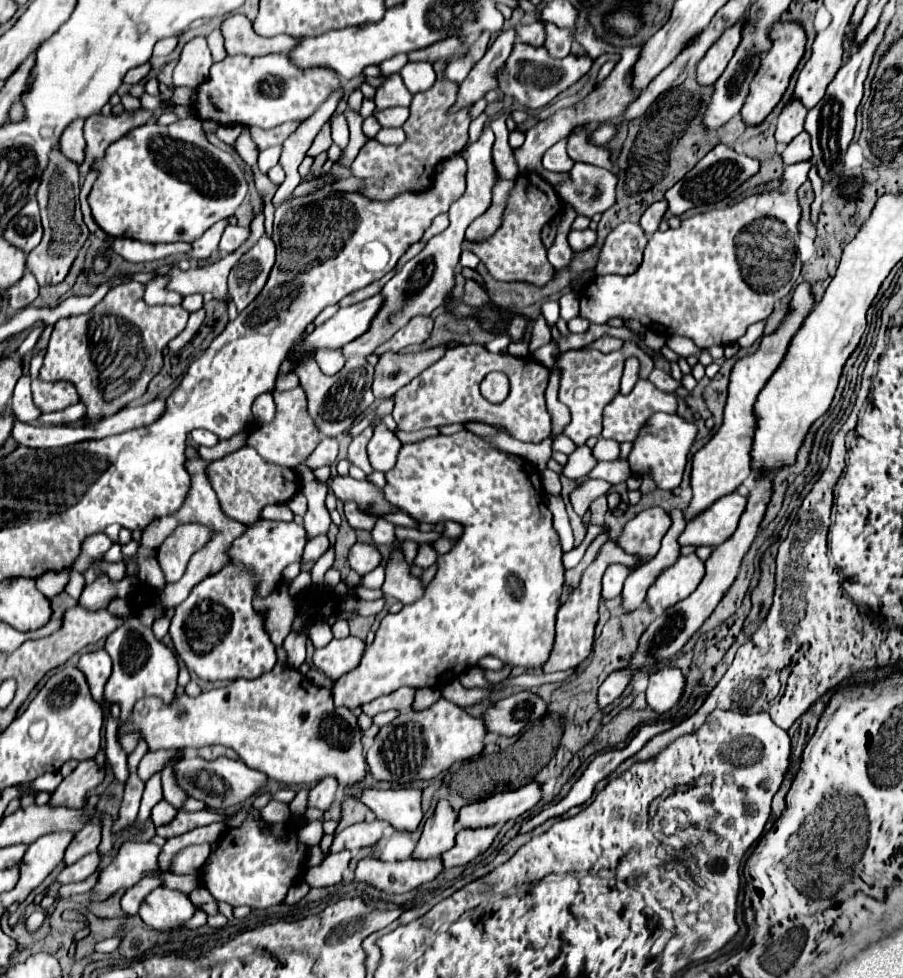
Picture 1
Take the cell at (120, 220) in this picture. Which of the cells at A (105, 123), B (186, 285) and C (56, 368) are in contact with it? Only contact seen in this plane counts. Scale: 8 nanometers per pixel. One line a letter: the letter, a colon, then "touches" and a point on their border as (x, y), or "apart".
A: touches (116, 140)
B: apart
C: apart

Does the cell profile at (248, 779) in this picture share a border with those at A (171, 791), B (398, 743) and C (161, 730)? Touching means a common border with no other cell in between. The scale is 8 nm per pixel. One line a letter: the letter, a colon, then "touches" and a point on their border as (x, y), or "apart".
A: touches (176, 782)
B: apart
C: touches (254, 768)

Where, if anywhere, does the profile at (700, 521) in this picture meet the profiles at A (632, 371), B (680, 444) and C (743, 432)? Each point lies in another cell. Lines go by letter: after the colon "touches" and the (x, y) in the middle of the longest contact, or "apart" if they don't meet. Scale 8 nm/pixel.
A: apart
B: apart
C: touches (711, 504)

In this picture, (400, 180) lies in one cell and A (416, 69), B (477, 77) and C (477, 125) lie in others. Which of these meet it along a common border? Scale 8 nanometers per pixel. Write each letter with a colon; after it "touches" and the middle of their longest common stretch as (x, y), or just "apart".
A: touches (433, 81)
B: touches (454, 103)
C: touches (468, 131)

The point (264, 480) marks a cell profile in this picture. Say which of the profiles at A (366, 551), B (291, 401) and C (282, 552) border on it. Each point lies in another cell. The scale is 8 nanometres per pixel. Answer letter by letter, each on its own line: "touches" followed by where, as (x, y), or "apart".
A: apart
B: touches (263, 457)
C: touches (254, 523)

